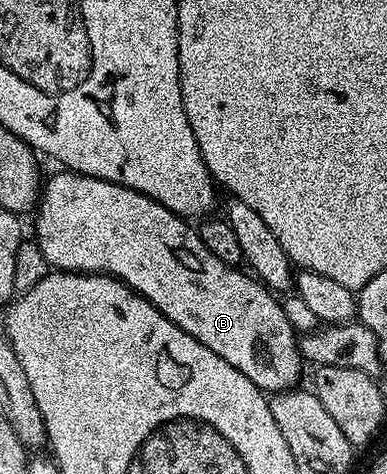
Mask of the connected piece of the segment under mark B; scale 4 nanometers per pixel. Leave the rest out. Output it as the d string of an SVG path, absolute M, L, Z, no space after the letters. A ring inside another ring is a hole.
M60 169L57 172L57 175L49 183L47 180L43 184L38 210L35 212L35 215L37 215L34 241L42 249L42 255L48 259L49 268L58 271L83 271L85 273L112 275L116 279L122 280L132 290L139 292L144 299L151 301L166 318L174 321L174 325L178 325L186 333L190 333L190 337L194 337L202 345L206 345L206 349L218 353L218 357L222 357L222 361L234 365L234 369L238 369L238 373L250 377L250 381L254 381L254 385L265 393L291 391L299 384L296 382L300 379L302 356L297 331L291 327L290 321L286 319L286 313L283 312L281 307L281 300L269 288L265 287L259 279L253 277L247 270L240 267L231 267L223 263L218 257L214 257L214 253L210 253L210 249L206 249L206 245L202 245L199 230L189 220L180 218L170 209L163 207L158 201L154 201L134 189L111 183L105 179L95 179L89 175L82 175L67 169Z

